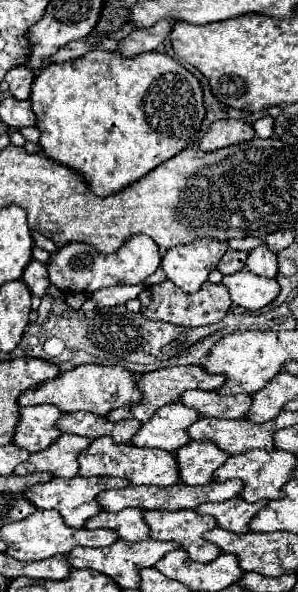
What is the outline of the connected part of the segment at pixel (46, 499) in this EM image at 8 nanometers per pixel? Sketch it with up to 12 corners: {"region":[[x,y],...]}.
{"region":[[52,478],[28,492],[70,528],[100,512],[96,496],[124,478]]}

